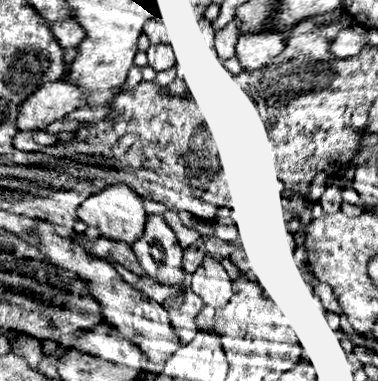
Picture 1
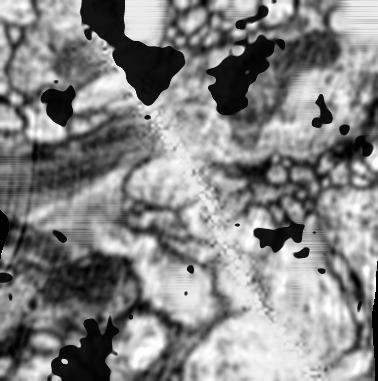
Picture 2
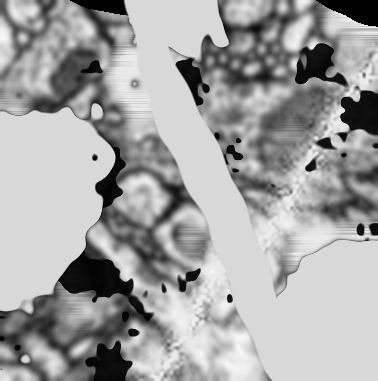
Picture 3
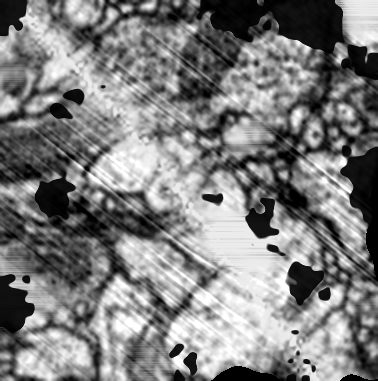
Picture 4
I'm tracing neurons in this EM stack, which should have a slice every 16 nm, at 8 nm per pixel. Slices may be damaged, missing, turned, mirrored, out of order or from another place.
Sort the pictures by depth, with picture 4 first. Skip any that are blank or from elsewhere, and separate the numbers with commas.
4, 1, 2, 3

